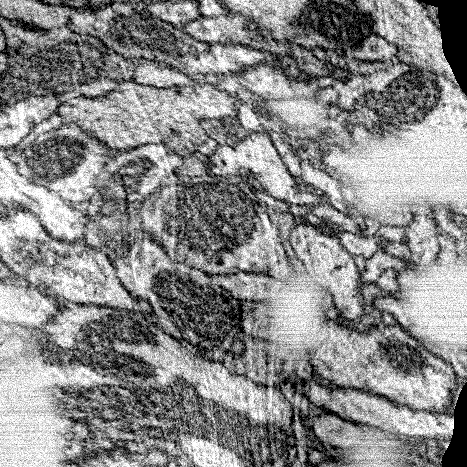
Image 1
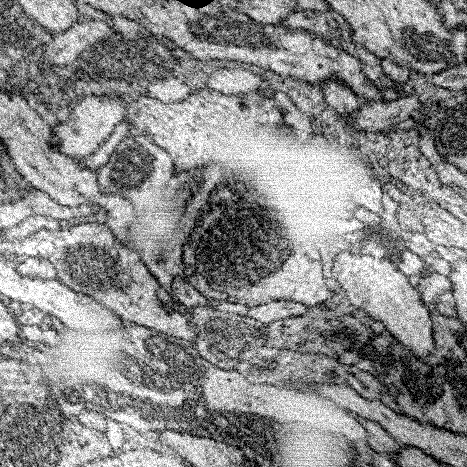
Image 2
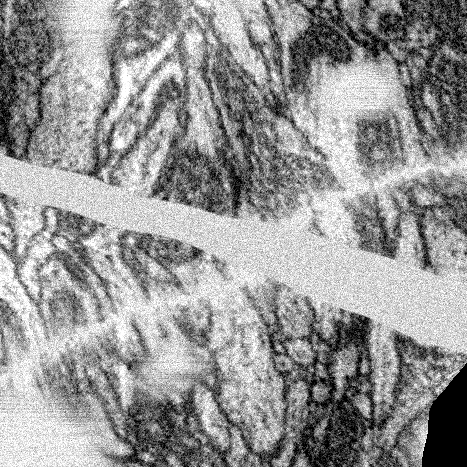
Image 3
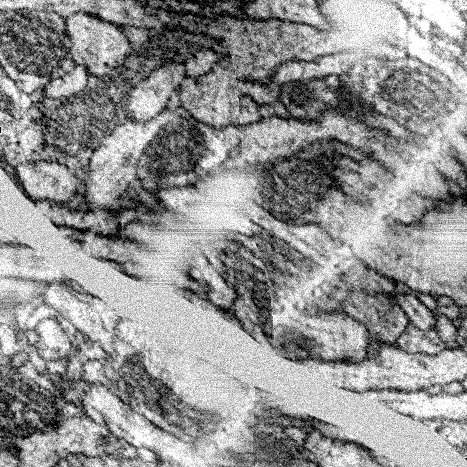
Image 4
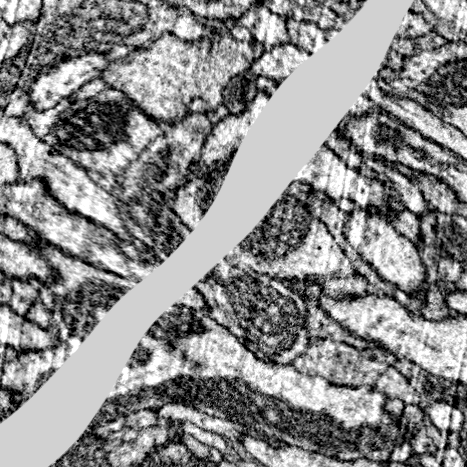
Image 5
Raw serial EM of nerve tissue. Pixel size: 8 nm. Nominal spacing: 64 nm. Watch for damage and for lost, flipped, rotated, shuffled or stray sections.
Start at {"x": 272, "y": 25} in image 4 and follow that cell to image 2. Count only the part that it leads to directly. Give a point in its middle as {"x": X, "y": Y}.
{"x": 214, "y": 127}

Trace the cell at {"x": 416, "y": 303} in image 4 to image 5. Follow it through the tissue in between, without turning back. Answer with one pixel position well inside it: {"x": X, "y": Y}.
{"x": 393, "y": 383}

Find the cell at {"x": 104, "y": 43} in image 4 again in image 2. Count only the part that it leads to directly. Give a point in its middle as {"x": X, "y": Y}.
{"x": 56, "y": 14}

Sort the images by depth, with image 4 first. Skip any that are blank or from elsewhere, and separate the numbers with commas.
4, 3, 5, 1, 2

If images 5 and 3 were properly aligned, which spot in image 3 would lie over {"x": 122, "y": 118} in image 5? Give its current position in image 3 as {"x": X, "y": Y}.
{"x": 136, "y": 39}

